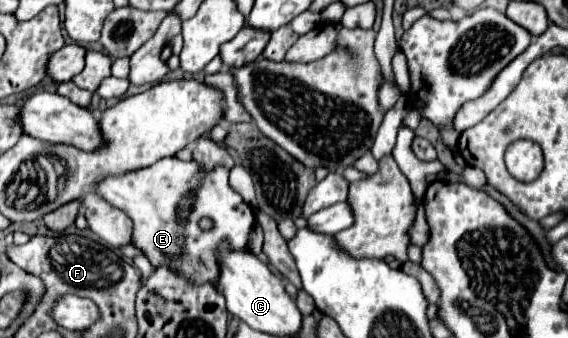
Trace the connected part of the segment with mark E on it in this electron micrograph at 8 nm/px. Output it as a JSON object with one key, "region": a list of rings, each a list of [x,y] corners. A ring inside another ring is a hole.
{"region":[[[172,156],[156,162],[150,168],[128,172],[124,176],[106,178],[94,190],[112,206],[126,210],[126,214],[134,222],[130,244],[150,260],[152,268],[170,266],[170,262],[174,262],[174,270],[178,272],[178,276],[186,278],[188,282],[196,286],[218,286],[220,242],[228,240],[228,248],[234,252],[246,250],[248,234],[256,222],[250,204],[242,204],[242,196],[228,184],[228,174],[230,170],[224,166],[214,166],[212,170],[206,170],[196,160],[182,162],[176,156]],[[186,194],[192,194],[194,204],[188,214],[188,220],[182,224],[182,220],[178,220],[178,200],[182,200],[182,196]],[[202,216],[214,220],[214,228],[210,232],[202,232],[198,228]]]}

